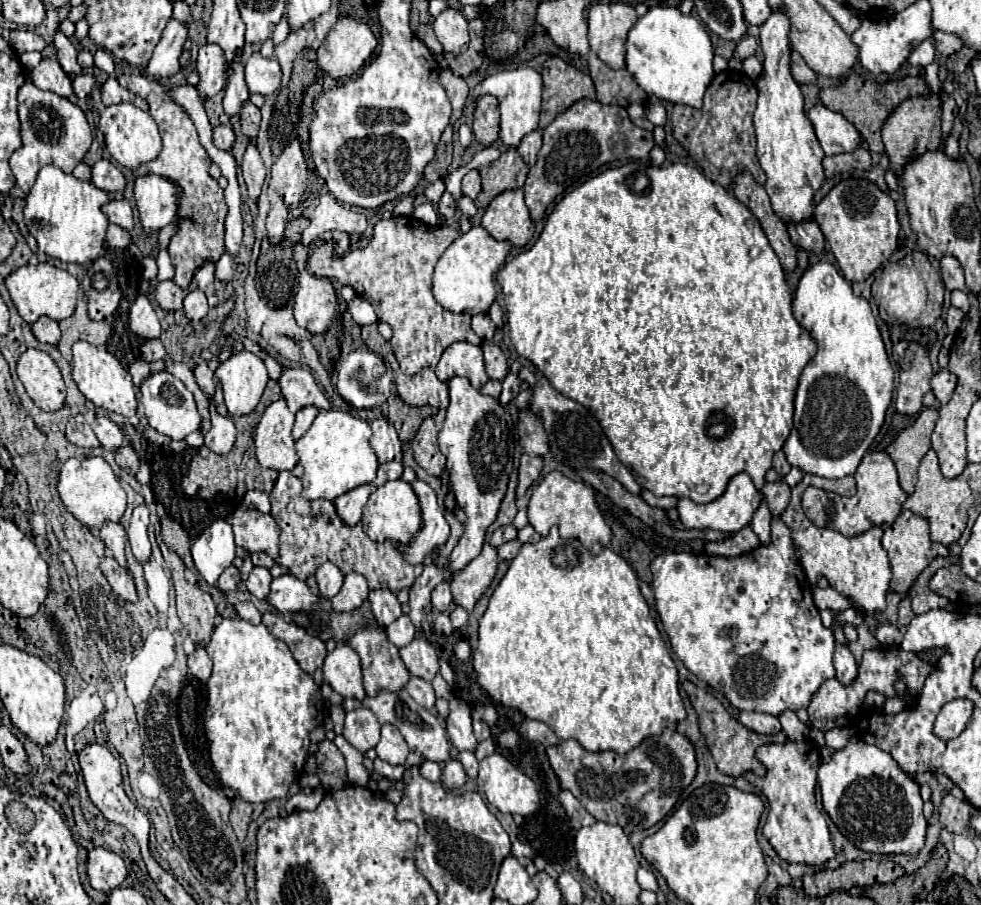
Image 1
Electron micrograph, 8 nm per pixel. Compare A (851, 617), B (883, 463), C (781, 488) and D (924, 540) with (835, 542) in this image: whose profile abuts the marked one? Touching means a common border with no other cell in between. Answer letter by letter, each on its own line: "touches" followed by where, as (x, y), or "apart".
A: touches (860, 612)
B: touches (829, 526)
C: touches (789, 501)
D: touches (887, 557)

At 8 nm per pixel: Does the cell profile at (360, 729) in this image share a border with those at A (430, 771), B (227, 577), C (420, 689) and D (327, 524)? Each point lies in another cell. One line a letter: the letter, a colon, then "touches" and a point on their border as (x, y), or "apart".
A: apart
B: apart
C: apart
D: apart

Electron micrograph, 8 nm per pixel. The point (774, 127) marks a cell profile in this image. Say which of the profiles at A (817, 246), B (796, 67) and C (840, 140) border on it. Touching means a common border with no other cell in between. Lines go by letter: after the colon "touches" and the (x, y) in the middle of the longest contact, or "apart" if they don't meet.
A: touches (798, 221)
B: touches (789, 68)
C: touches (814, 132)

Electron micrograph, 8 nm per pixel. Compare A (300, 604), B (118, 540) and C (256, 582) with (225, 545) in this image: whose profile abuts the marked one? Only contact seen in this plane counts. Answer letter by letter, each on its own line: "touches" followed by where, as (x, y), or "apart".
A: apart
B: apart
C: apart

